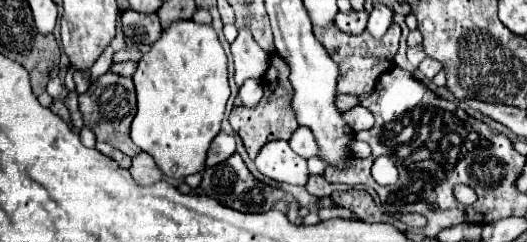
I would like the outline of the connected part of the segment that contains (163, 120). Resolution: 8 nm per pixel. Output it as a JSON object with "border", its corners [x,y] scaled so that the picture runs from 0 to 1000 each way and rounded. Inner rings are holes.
{"border":[[[366,79],[328,87],[268,236],[252,343],[260,376],[260,467],[249,508],[249,574],[298,665],[317,731],[347,740],[362,715],[385,707],[389,632],[419,533],[427,434],[438,393],[431,335],[431,227],[404,103],[370,95]]]}

